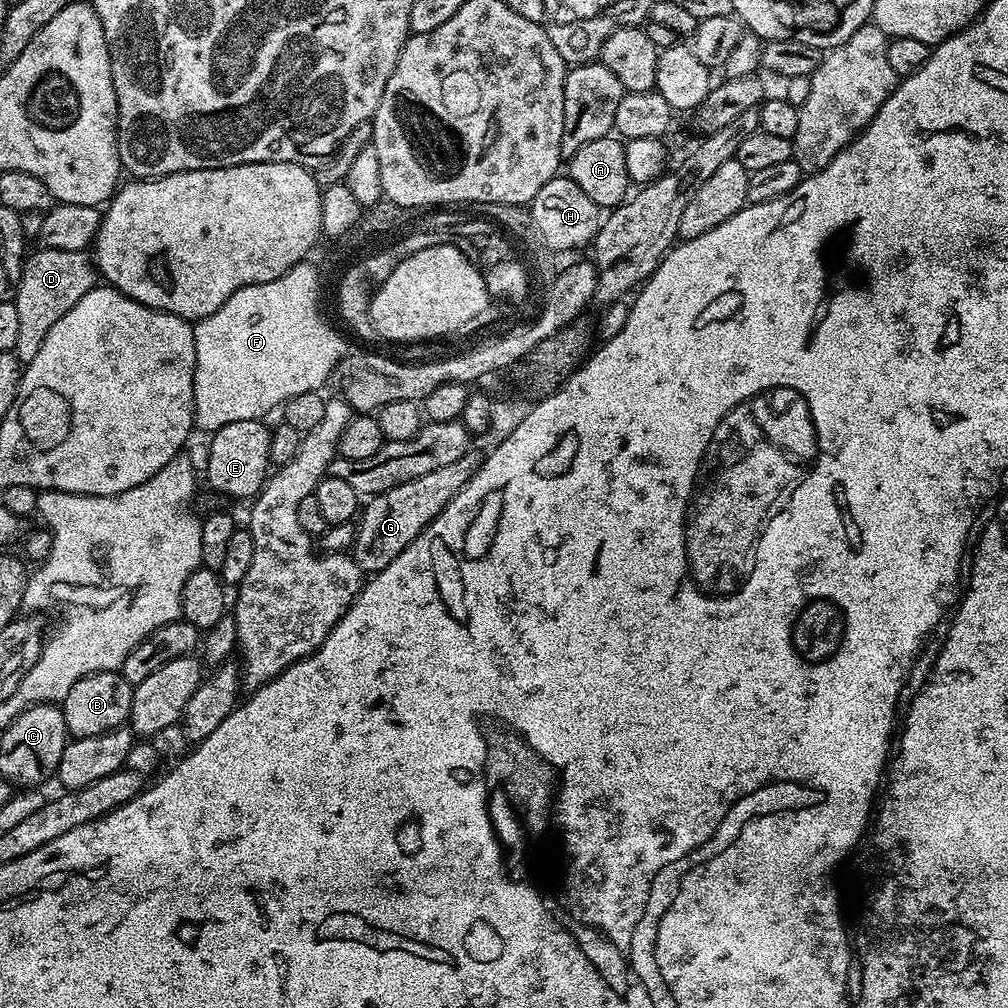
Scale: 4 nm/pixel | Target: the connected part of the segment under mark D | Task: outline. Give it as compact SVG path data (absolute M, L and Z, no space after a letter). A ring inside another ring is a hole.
M40 248L33 256L31 253L24 261L14 301L18 306L16 359L21 362L32 360L42 347L42 338L50 334L50 326L54 326L54 322L58 322L58 318L62 318L62 314L66 314L66 310L70 310L74 302L78 302L78 298L85 296L97 284L98 269L87 251Z

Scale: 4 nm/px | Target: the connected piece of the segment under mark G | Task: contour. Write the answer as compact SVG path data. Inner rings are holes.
M469 450L458 462L450 462L450 466L442 466L438 470L430 470L430 474L422 474L422 478L414 478L410 482L402 482L385 492L379 492L363 505L356 524L356 537L350 549L350 555L360 567L361 573L375 574L386 570L410 542L424 531L433 518L458 494L466 482L474 478L482 463L481 453Z

